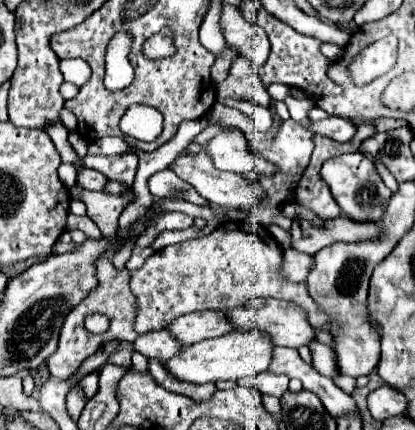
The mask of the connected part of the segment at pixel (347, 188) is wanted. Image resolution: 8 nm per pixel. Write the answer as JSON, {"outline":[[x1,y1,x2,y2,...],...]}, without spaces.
{"outline":[[361,152,335,156,329,160,329,164,323,164,321,176,329,184,331,194,335,196,335,200,341,206,341,212,345,216,351,216,355,220,377,222,379,216,383,214,383,208,387,208,387,200,391,198,391,190,383,184,381,176,377,174,375,168,363,168,363,160,365,160,365,166,369,166,369,158]]}

